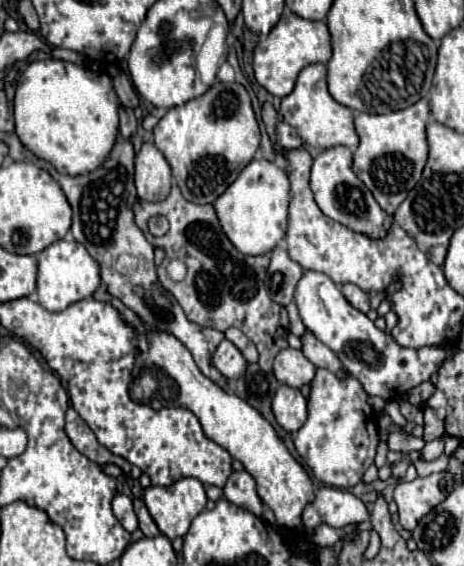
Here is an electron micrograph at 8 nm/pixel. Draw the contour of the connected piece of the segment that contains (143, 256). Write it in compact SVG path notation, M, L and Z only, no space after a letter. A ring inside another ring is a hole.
M118 136L110 156L100 166L106 172L68 176L56 172L50 164L42 160L38 160L38 164L40 168L48 170L54 176L54 180L62 186L72 206L70 232L74 240L84 244L84 248L88 248L88 254L102 266L100 276L102 282L108 286L110 294L114 294L128 308L132 308L146 326L172 332L192 352L196 364L200 366L200 372L220 388L228 390L226 378L212 366L212 354L216 346L224 340L225 335L214 328L192 324L184 316L180 304L176 304L176 298L168 294L164 288L160 288L158 284L156 266L154 266L154 246L144 238L142 230L134 224L134 214L132 214L132 204L138 200L134 188L134 158L136 154L134 154L132 140Z

